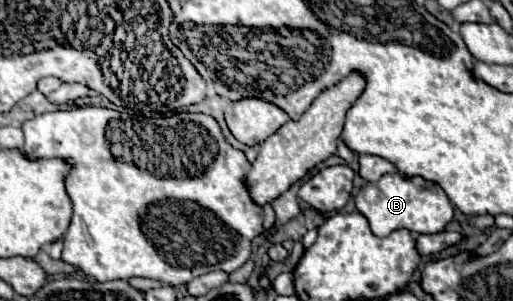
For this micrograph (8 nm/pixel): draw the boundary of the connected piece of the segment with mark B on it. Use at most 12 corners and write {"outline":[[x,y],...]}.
{"outline":[[388,173],[356,209],[376,237],[440,233],[454,215],[442,187]]}

